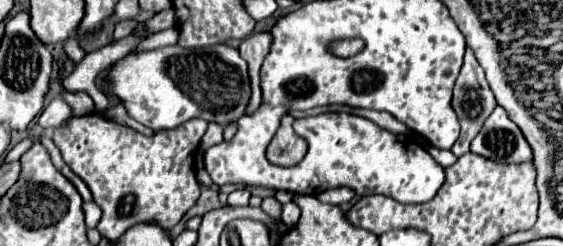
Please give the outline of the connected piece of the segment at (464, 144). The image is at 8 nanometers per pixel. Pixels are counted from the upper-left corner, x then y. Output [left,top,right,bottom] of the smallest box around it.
[452,50,496,156]

